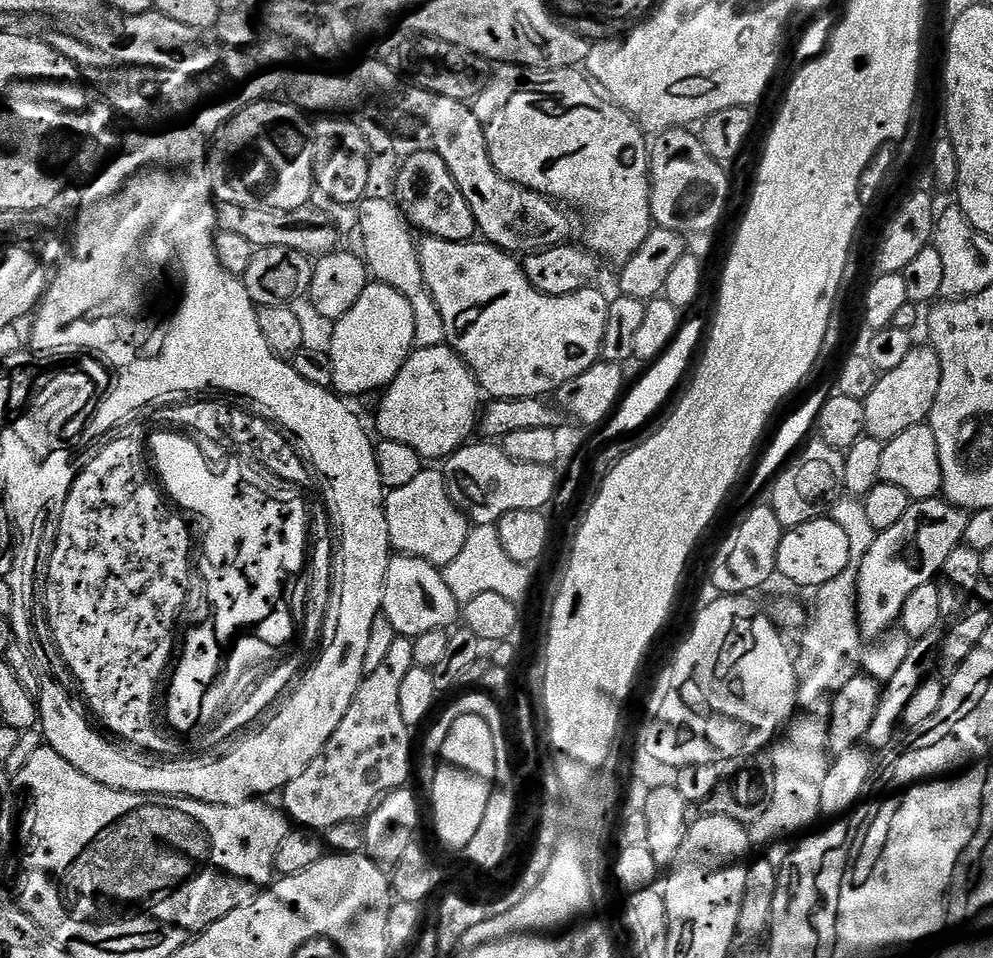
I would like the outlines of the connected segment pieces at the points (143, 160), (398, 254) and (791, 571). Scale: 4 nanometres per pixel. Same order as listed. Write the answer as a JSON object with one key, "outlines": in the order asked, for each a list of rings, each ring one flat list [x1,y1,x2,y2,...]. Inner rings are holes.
{"outlines":[[[191,127,188,128,176,128,173,132,160,132,157,136,151,136,148,132,130,133,125,140,124,137,122,140,124,152,117,151,99,169,96,175,100,176,94,177,85,186,84,193,80,196,80,209,76,212,76,241,73,244,71,241,70,251,67,253,66,259,55,269,54,275,48,281,48,288,40,300,39,308,33,315,32,339,36,342,39,340,57,340,60,344,82,344,84,349,89,350,89,360,94,362,89,369,80,368,76,370,76,379,80,383,86,380,88,384,92,384,92,412,88,412,88,416,84,416,84,424,80,424,80,428,63,428,63,434,66,434,66,440,72,440,72,446,76,446,78,440,82,440,82,436,88,436,90,428,104,428,104,424,112,424,112,420,116,420,116,416,124,416,128,421,131,421,142,411,144,400,152,400,152,396,160,396,160,392,172,392,172,388,204,388,205,385,209,385,222,391,235,390,236,393,244,394,246,398,254,398,255,401,259,401,259,404,268,407,271,413,275,415,276,421,285,424,288,433,294,438,298,438,301,457,314,462,322,485,324,484,324,500,328,503,327,515,337,529,340,527,340,538,338,534,338,550,340,546,340,553,336,556,336,569,332,572,332,596,328,596,326,600,332,608,332,620,326,622,328,645,324,652,324,660,320,660,320,668,316,668,316,672,312,672,312,676,308,676,308,684,304,684,304,688,300,688,300,692,296,692,296,700,292,700,292,704,288,704,288,708,284,708,284,712,280,712,280,716,276,716,276,720,272,720,272,724,268,724,268,728,251,735,245,743,239,743,237,747,230,749,225,756,218,757,215,764,206,763,192,768,181,768,170,764,136,765,135,762,127,761,125,756,117,752,117,747,112,748,112,745,104,745,101,729,99,727,96,727,97,729,92,728,93,721,87,715,84,717,80,713,79,706,72,701,72,696,68,693,69,689,63,684,54,682,54,678,50,678,50,674,40,674,38,728,42,733,43,743,47,747,58,750,58,754,62,754,62,758,66,758,66,762,70,762,70,766,74,766,74,770,82,770,82,774,86,774,86,778,94,778,94,782,102,782,102,786,110,786,114,790,122,790,123,792,146,792,158,796,185,796,188,800,201,800,207,804,241,804,247,800,271,797,273,795,271,792,279,793,286,786,286,782,290,782,298,774,302,774,302,770,306,770,306,766,310,766,310,762,314,762,314,758,318,758,318,754,322,754,322,746,326,746,326,742,330,742,330,734,334,734,334,730,338,730,338,722,342,722,346,710,350,710,350,702,354,702,354,694,358,690,360,681,366,675,364,663,366,662,366,645,370,639,370,629,374,627,374,618,378,618,382,614,384,583,386,582,386,570,388,569,392,543,390,542,390,530,386,526,386,514,384,513,386,489,378,474,376,444,374,440,368,437,363,422,344,405,347,403,335,391,322,386,314,386,314,382,306,382,306,378,302,378,302,374,298,374,298,370,294,370,289,361,284,360,281,356,276,356,274,350,270,350,270,346,262,334,262,326,258,326,258,306,250,298,243,279,227,272,222,266,222,262,218,262,218,254,216,253,218,208,212,195,212,178,208,171,206,144,200,138,192,140,194,132],[174,211,187,212,190,218,190,230,195,238,192,238,185,218]],[[369,194,360,201,356,208,358,236,364,239,362,255,367,263,369,273,379,283,390,286,410,302,410,310,414,310,414,334,416,348,438,346,446,341,446,326,442,322,442,314,430,294,424,281,420,265,420,250,417,237,404,219,395,199]],[[821,518,785,531,778,546,776,571,800,588,815,590,836,578,851,562,850,541,842,531,842,526,838,526,838,522,831,518]]]}

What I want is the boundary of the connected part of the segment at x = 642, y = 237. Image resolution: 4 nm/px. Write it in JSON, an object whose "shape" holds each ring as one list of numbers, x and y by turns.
{"shape":[[518,64,497,67,488,85,476,95,474,111,478,122,482,122,482,134,486,134,490,162,494,162,494,170,502,178,573,209,588,211,587,251,601,261,622,266,646,242,654,227,650,210,649,137,634,117,601,94,579,67,547,70,522,68]]}

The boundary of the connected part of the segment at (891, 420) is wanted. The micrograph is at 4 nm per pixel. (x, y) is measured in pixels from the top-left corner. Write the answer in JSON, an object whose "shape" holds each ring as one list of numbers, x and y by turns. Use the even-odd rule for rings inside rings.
{"shape":[[920,346,912,347,910,354,906,354,902,366,897,366,895,370,883,373,877,379,874,390,870,390,868,397,863,400,865,433,887,442,898,438,898,434,902,434,902,430,910,430,910,426,925,423,931,417,934,398,938,398,938,386,941,382,942,366,940,365,938,354,931,346,924,346,924,348,920,348]]}

